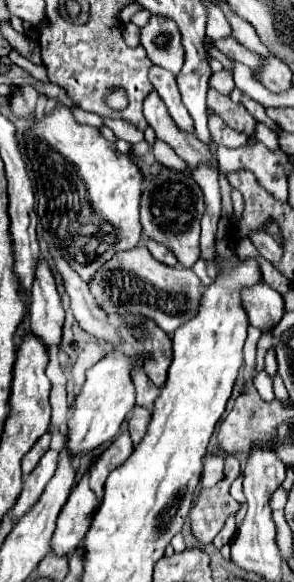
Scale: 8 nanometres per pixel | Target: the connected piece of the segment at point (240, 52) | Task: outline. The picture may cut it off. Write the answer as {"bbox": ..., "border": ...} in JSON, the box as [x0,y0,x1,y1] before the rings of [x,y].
{"bbox":[215,37,259,69],"border":[[[231,37],[231,39],[221,39],[221,41],[217,41],[215,47],[217,47],[221,53],[225,53],[231,61],[239,61],[239,63],[251,67],[251,69],[253,69],[253,67],[259,67],[259,55],[247,51],[241,43],[235,43],[233,37]]]}

